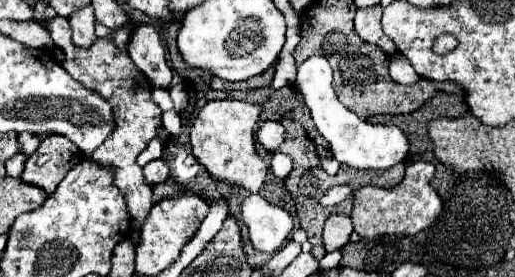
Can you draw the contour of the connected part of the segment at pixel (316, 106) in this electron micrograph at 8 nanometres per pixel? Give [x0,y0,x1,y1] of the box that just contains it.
[296,56,410,170]

